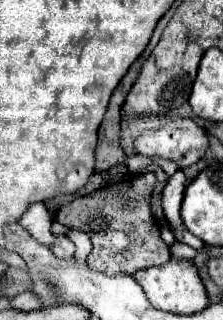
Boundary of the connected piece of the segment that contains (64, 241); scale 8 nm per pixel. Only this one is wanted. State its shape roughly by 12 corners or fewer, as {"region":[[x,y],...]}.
{"region":[[59,236],[51,246],[59,260],[73,260],[75,244]]}

